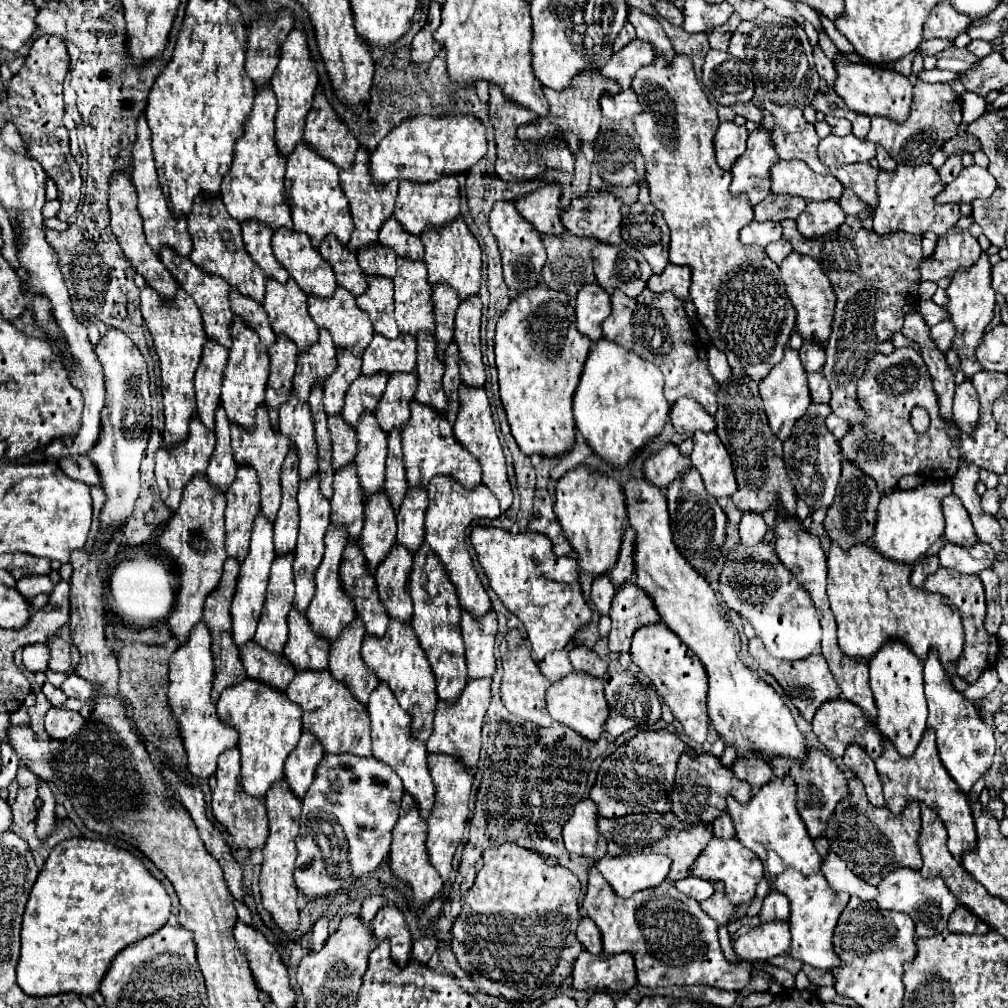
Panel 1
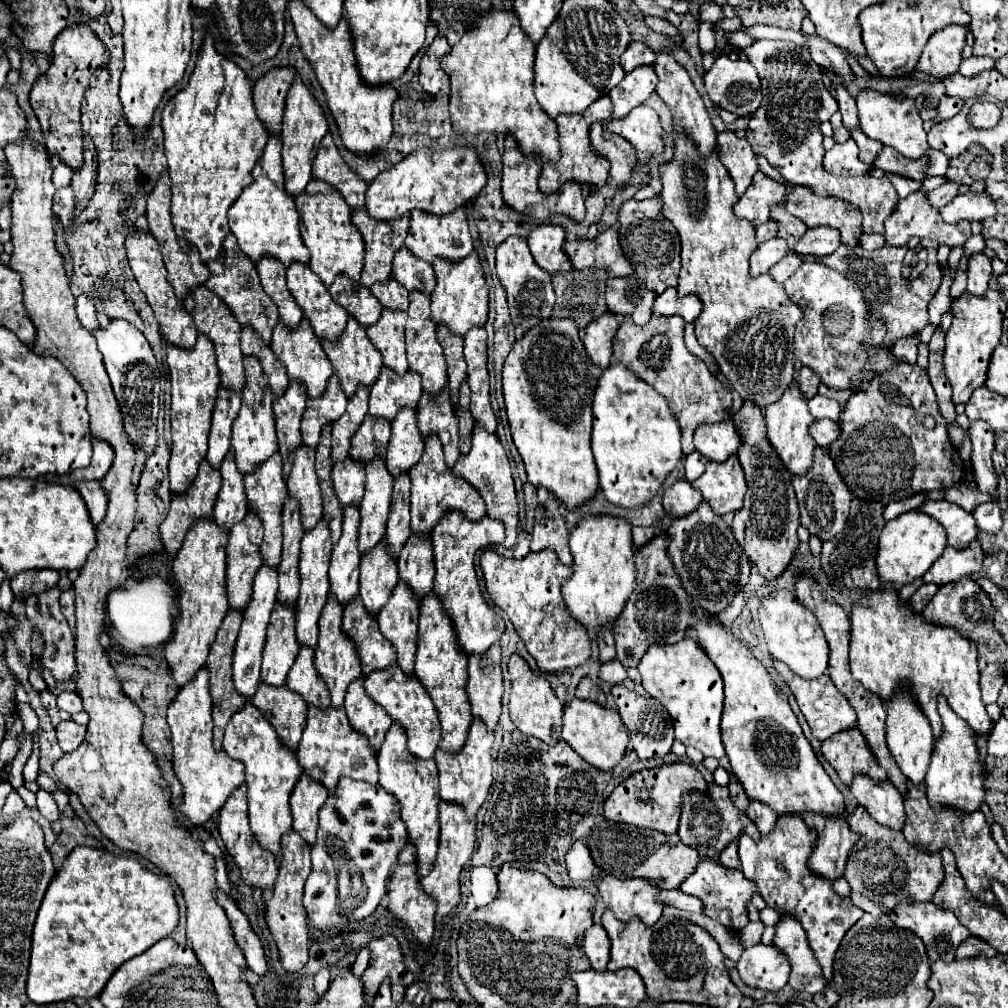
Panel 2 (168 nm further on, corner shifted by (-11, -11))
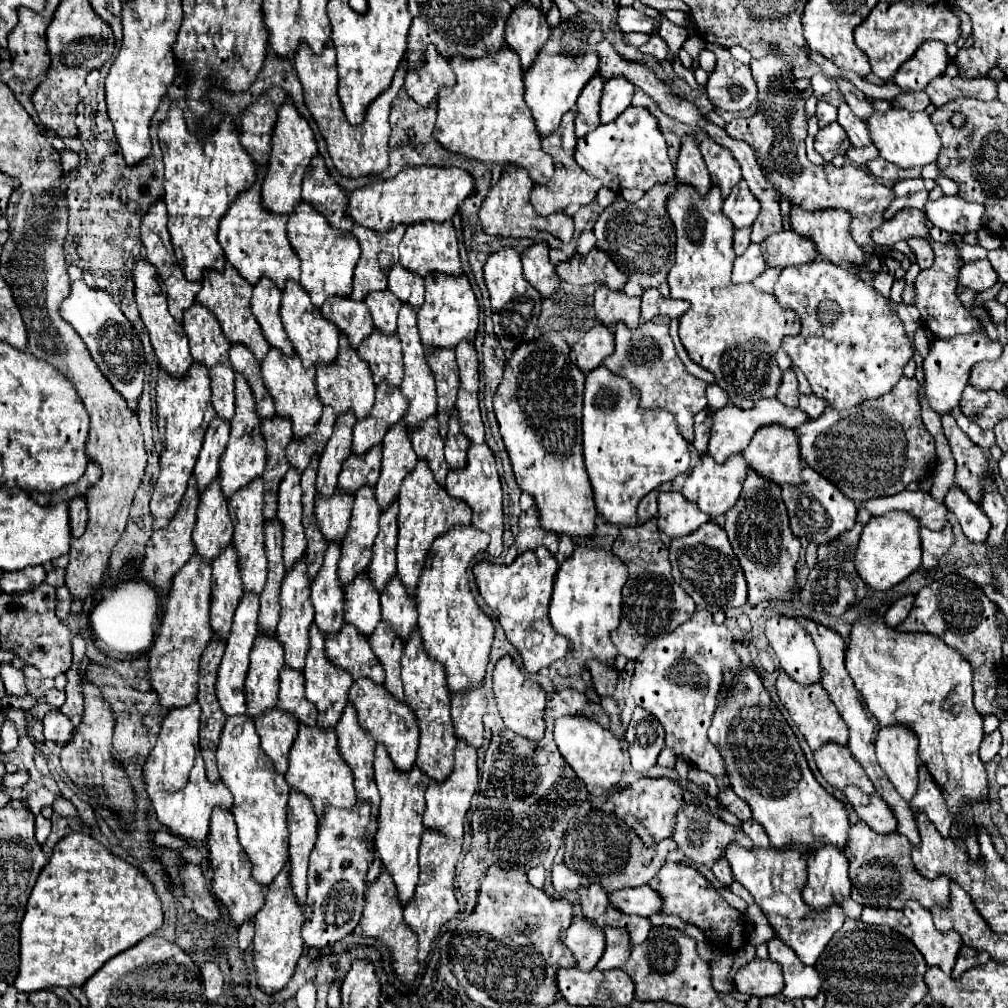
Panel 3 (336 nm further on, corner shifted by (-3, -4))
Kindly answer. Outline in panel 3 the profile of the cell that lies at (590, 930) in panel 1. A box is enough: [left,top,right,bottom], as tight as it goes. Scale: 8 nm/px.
[561,918,605,970]

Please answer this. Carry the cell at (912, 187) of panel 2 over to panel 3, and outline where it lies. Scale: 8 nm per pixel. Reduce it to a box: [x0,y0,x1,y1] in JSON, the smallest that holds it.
[893,178,923,196]

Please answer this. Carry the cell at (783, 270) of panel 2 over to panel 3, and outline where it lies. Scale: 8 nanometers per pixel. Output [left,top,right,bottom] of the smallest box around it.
[753,268,781,292]

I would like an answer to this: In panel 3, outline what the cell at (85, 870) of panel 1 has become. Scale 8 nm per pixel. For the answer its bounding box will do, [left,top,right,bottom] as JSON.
[15,832,163,992]

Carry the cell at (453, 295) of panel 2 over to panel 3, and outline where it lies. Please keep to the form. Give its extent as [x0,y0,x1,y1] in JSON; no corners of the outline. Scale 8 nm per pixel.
[417,274,479,348]

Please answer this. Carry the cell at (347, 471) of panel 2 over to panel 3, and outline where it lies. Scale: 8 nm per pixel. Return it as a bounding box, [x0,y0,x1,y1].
[315,490,353,540]

